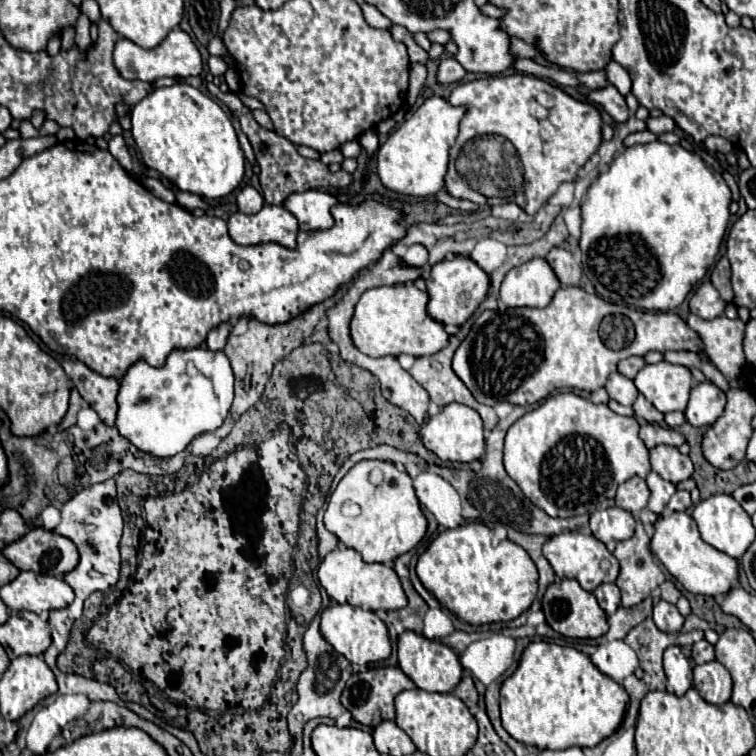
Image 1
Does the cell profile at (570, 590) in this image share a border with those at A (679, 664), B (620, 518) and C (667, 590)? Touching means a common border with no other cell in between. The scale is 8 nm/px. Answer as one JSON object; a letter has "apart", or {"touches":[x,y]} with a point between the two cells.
{"A":"apart","B":"apart","C":"apart"}

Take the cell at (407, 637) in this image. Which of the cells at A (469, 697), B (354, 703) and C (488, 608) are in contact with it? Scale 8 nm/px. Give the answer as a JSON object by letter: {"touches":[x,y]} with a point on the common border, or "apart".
{"A":{"touches":[458,682]},"B":{"touches":[407,675]},"C":"apart"}

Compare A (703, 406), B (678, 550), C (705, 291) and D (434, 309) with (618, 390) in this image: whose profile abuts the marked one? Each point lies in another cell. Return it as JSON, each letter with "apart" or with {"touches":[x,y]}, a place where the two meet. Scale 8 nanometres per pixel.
{"A":"apart","B":"apart","C":"apart","D":"apart"}

